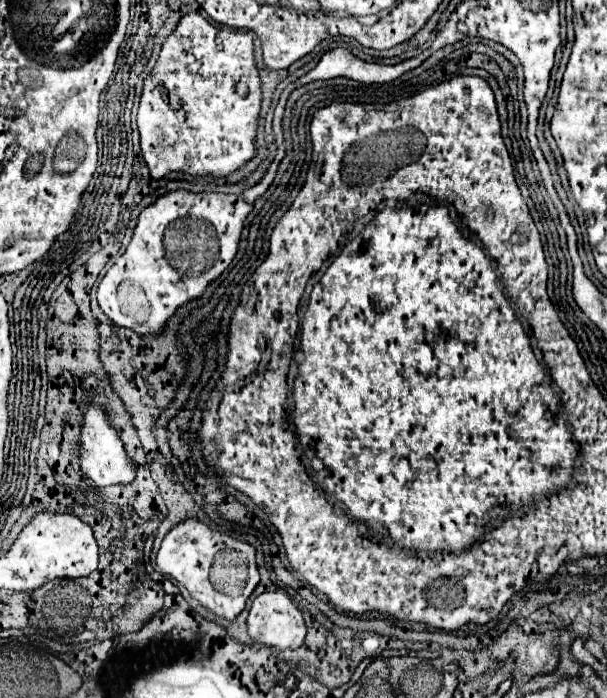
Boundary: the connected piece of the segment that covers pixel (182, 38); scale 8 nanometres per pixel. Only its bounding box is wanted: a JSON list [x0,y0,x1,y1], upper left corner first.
[137,14,261,178]

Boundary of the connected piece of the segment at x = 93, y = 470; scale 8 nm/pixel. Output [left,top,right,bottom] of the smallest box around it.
[81,406,135,486]

